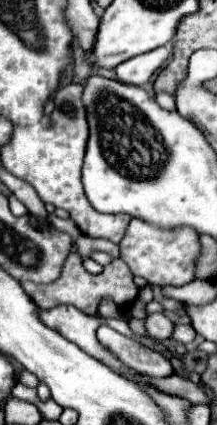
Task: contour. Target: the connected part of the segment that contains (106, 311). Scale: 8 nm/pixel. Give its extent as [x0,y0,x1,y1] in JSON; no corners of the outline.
[98,299,130,320]

